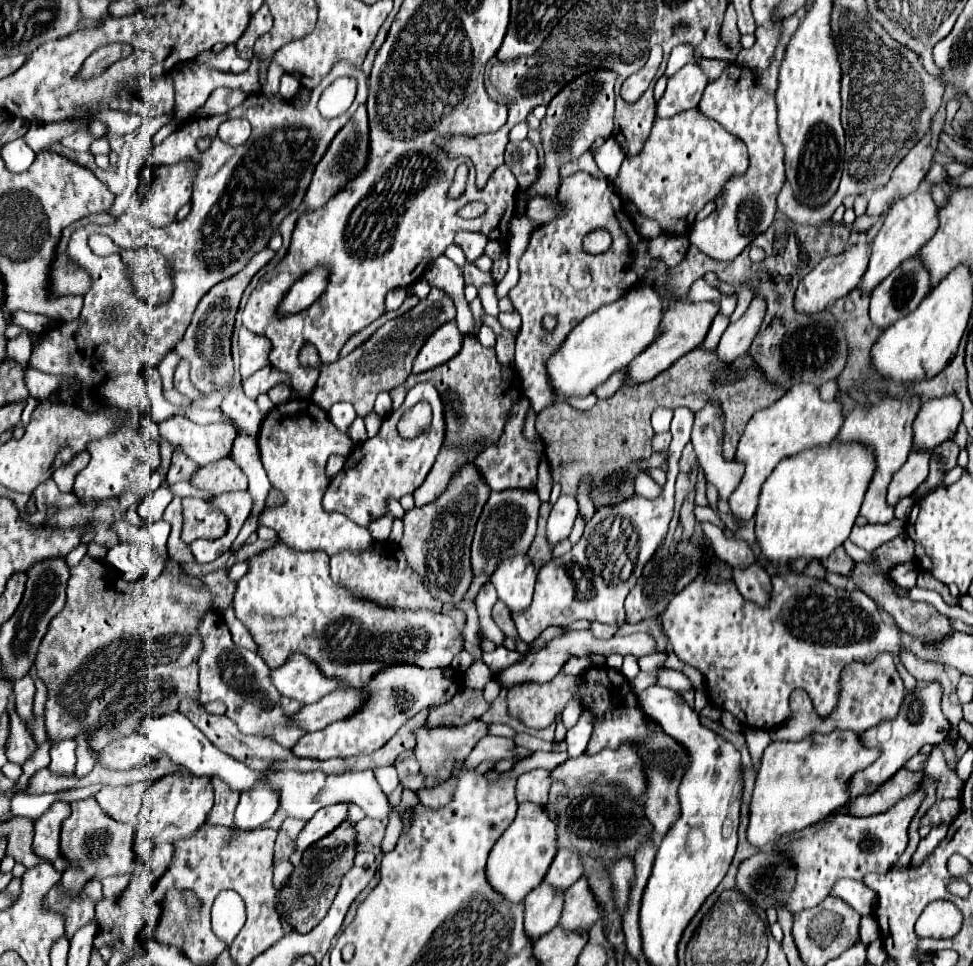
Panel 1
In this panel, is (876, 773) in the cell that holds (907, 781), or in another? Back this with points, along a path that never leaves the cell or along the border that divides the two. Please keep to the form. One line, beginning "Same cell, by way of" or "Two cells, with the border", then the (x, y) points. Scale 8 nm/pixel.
Two cells, with the border (850, 815), (851, 806), (854, 805), (857, 798), (873, 794), (879, 786), (882, 786), (904, 767)

